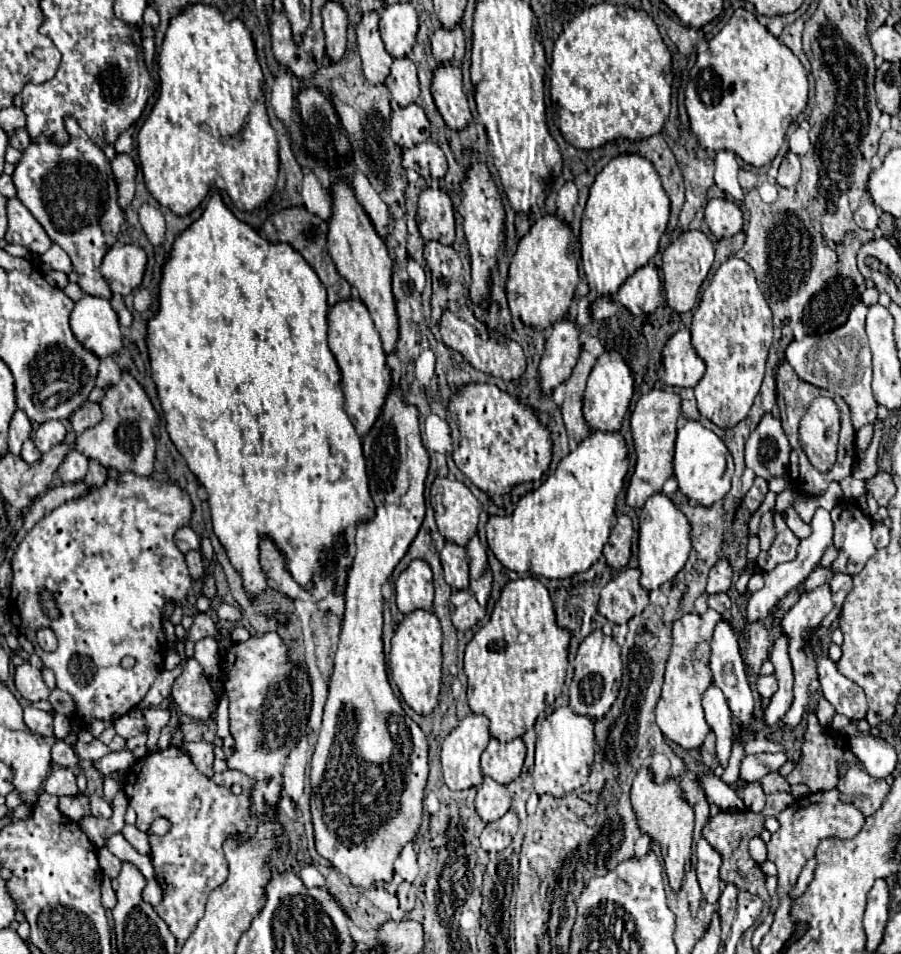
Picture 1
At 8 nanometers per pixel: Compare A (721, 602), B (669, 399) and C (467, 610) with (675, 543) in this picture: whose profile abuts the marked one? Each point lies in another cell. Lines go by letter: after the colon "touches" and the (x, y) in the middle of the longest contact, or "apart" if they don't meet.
A: apart
B: touches (648, 498)
C: apart

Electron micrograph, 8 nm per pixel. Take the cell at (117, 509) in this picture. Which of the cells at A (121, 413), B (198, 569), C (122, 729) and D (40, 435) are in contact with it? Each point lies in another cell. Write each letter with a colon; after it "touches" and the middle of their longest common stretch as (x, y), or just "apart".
A: touches (135, 473)
B: touches (187, 567)
C: touches (120, 716)
D: apart

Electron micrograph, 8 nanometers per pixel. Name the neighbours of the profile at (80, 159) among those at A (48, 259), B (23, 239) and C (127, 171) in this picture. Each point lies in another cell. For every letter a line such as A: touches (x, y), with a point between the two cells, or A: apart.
A: touches (65, 252)
B: touches (34, 218)
C: touches (113, 171)

